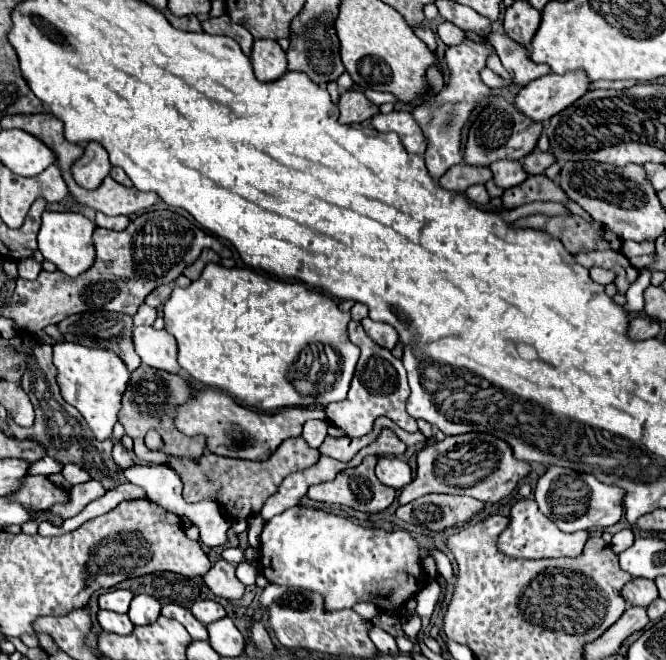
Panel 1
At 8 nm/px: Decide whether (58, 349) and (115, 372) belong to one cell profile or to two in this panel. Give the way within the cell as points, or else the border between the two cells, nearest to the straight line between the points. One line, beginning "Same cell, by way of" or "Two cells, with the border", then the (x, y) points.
Same cell, by way of (83, 371)

